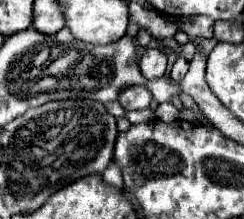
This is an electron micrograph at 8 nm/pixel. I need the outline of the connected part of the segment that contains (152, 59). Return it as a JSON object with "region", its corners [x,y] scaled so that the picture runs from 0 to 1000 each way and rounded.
{"region":[[[607,224],[582,269],[574,269],[574,315],[582,315],[582,342],[598,361],[648,361],[664,342],[680,342],[680,315],[689,315],[689,269],[664,233],[648,224]]]}

